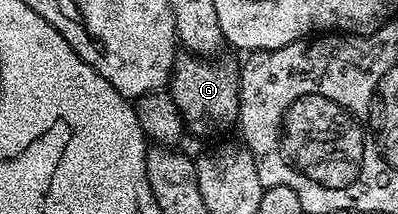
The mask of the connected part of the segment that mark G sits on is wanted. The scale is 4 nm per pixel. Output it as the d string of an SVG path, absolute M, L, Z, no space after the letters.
M188 55L177 60L170 78L170 92L178 111L184 120L184 128L196 137L219 138L228 128L235 126L240 120L240 69L232 61L216 61L220 59L197 59Z

